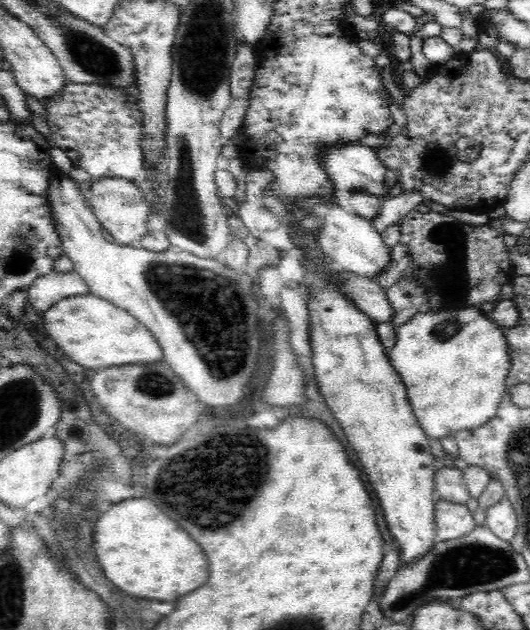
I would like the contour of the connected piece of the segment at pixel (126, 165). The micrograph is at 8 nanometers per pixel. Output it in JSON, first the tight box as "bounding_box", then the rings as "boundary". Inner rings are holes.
{"bounding_box":[43,80,144,183],"boundary":[[[66,80],[61,92],[43,103],[47,110],[45,120],[56,146],[74,166],[87,171],[93,183],[104,177],[122,177],[134,182],[143,171],[144,129],[137,98],[137,89],[117,90],[105,84],[77,84]]]}

